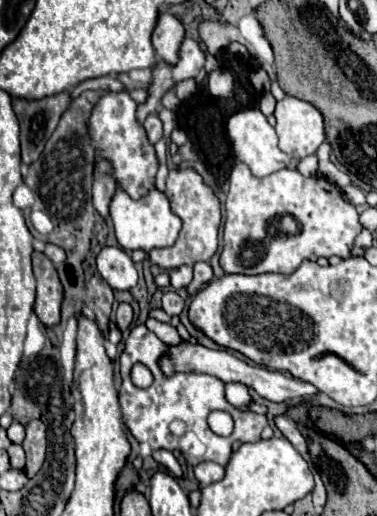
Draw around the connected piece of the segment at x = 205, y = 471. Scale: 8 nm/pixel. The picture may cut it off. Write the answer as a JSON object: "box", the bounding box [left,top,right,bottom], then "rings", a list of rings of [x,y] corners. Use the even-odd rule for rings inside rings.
{"box":[194,461,224,487],"rings":[[[202,461],[200,465],[194,467],[194,475],[196,475],[198,483],[204,487],[214,481],[220,481],[220,477],[224,477],[224,467],[214,461]]]}

